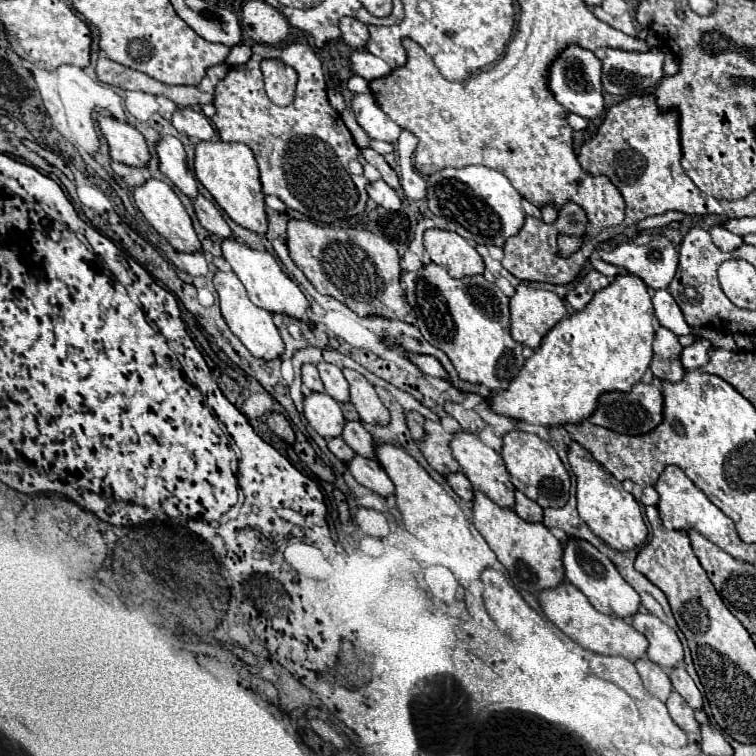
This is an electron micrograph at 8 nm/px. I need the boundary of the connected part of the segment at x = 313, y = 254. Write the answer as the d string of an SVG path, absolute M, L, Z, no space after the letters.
M291 218L287 222L285 244L289 248L291 260L317 288L317 292L343 302L357 316L379 314L393 320L405 320L405 316L411 312L399 284L399 254L385 238L369 230L327 228L309 220Z

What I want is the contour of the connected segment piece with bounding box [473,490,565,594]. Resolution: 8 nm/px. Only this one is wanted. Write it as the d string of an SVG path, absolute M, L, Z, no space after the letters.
M475 490L473 524L485 538L489 548L495 552L497 560L507 568L515 588L537 594L541 590L555 588L565 580L565 570L561 562L563 546L541 522L537 524L525 522L511 508L501 508L493 500L489 500L483 492Z

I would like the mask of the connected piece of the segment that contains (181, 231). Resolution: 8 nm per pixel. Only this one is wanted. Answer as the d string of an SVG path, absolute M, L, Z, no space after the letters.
M149 178L145 184L133 188L133 200L137 204L137 208L143 212L143 216L147 218L147 222L177 250L177 252L199 252L201 250L201 242L193 230L193 222L189 218L189 214L185 212L181 200L175 196L175 192L161 180L157 178Z

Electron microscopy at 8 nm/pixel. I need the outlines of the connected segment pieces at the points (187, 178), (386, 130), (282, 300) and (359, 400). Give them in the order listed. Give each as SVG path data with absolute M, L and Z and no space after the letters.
M163 136L157 142L159 170L191 200L197 196L197 180L187 168L183 144L175 136Z
M373 94L355 96L351 110L355 112L359 126L369 134L369 138L383 140L383 142L389 142L389 144L397 142L401 128L393 120L389 120L389 116L385 116L385 112L381 112Z
M225 238L221 242L221 252L223 258L231 264L233 272L237 274L237 278L241 280L241 284L245 286L245 290L249 292L249 300L267 310L267 312L279 312L279 314L287 314L293 316L297 320L309 322L307 318L307 310L309 310L309 302L305 298L305 294L299 290L299 286L281 270L279 262L275 260L273 254L269 254L267 250L253 250L241 242L237 242L235 238Z
M343 370L343 376L351 386L351 404L357 408L359 418L367 424L385 426L389 422L389 410L379 400L375 388L355 370Z

